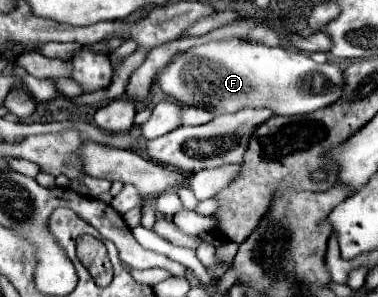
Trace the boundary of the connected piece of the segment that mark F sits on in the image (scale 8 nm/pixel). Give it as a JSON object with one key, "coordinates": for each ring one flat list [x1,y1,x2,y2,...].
{"coordinates":[[240,39,210,41,178,53,158,75,172,101,234,113,242,107,266,107,278,115,304,115,334,105,344,93,344,71,334,63,318,65,302,51,266,47]]}

